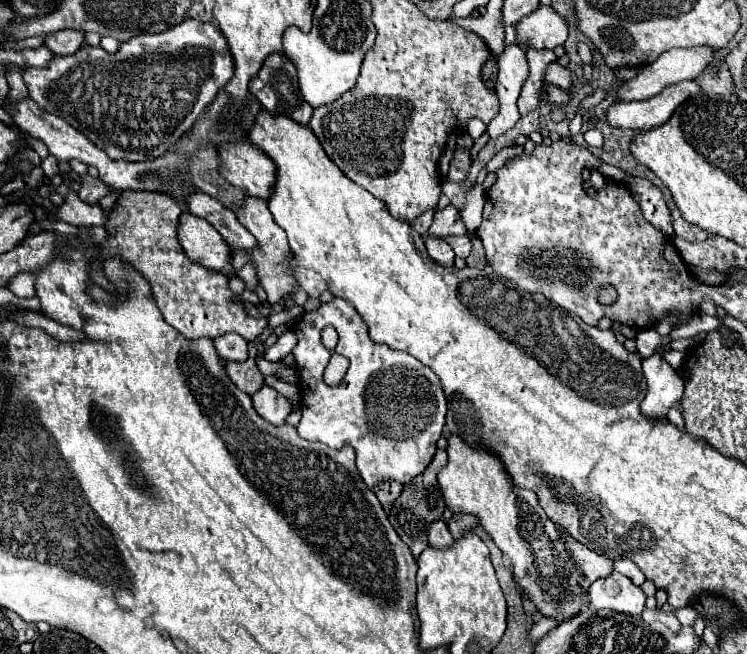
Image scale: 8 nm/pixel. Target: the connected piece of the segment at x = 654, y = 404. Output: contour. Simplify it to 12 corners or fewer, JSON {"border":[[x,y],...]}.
{"border":[[661,352],[643,360],[647,398],[641,410],[649,418],[681,408],[681,376]]}

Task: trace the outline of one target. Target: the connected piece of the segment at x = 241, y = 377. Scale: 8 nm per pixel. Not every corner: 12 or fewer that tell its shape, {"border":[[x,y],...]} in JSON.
{"border":[[248,343],[245,362],[227,362],[231,382],[255,394],[265,382],[259,372],[256,345]]}

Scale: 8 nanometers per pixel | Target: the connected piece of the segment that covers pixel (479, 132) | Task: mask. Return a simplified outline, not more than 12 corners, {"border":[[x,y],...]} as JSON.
{"border":[[469,120],[467,134],[473,140],[481,138],[487,130],[487,124]]}

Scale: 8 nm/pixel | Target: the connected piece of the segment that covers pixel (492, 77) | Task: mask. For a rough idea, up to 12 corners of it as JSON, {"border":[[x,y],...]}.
{"border":[[493,52],[485,63],[482,78],[494,89],[498,74],[497,57]]}

